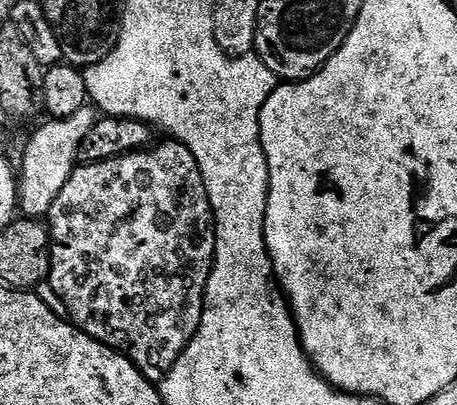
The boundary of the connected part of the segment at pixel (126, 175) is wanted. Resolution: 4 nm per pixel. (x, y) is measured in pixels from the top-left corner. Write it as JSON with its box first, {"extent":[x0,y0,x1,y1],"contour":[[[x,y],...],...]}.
{"extent":[47,138,215,382],"contour":[[[169,138],[166,141],[166,144],[159,145],[160,143],[158,143],[156,146],[146,148],[143,152],[132,152],[126,156],[94,164],[85,162],[74,167],[71,178],[67,178],[67,186],[63,186],[63,190],[59,190],[59,198],[55,198],[47,217],[49,230],[48,281],[54,287],[55,294],[65,304],[68,319],[91,338],[95,338],[101,344],[106,344],[116,352],[122,352],[148,380],[154,382],[160,382],[169,375],[169,371],[175,366],[175,362],[181,357],[183,350],[199,330],[199,322],[205,309],[205,287],[213,269],[213,255],[215,254],[213,211],[211,202],[207,198],[207,186],[203,182],[199,162],[195,162],[195,154],[191,154],[191,150],[187,150],[187,146],[183,146],[178,140]]]}

